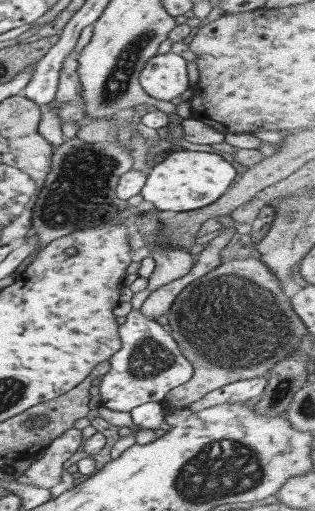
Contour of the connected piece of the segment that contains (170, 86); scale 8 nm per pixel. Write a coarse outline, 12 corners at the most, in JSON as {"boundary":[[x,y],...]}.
{"boundary":[[149,58],[138,81],[145,94],[171,100],[187,89],[185,60]]}

